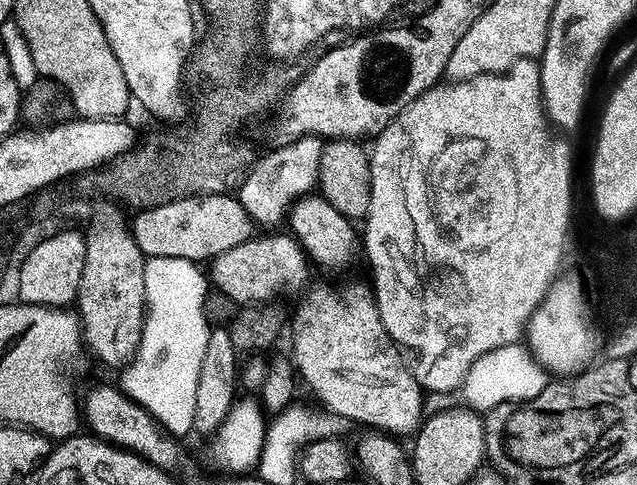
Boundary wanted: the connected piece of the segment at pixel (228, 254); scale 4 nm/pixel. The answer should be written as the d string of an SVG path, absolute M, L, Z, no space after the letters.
M288 232L285 233L277 233L274 237L254 236L252 240L241 242L210 260L207 277L212 288L241 307L272 302L284 289L289 293L300 294L310 280L310 262L301 248L301 242Z

